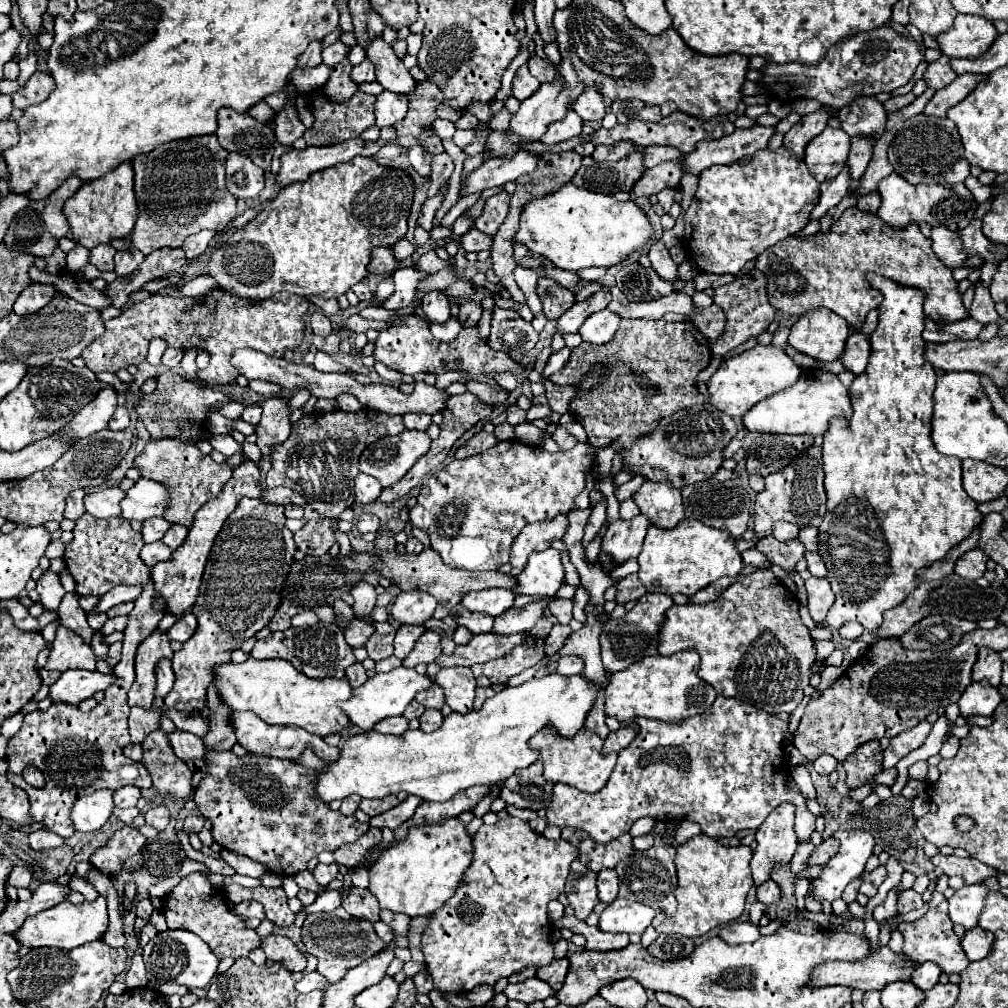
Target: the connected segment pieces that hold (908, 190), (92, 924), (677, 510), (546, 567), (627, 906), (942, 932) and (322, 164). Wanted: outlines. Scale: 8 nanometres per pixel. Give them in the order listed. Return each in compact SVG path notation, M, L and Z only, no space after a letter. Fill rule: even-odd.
M891 173L889 177L885 177L879 187L877 187L879 195L881 195L881 207L877 211L877 217L881 217L887 225L891 227L899 227L905 229L907 225L913 223L929 223L931 227L935 225L953 225L957 223L963 215L967 215L967 211L971 211L973 207L973 195L971 191L963 185L963 183L955 183L955 185L911 185L905 179L901 179L897 173Z
M99 895L95 901L85 901L81 905L73 905L69 901L57 903L33 917L27 917L25 923L15 931L15 939L21 947L61 947L73 949L83 943L101 939L107 929L107 901Z
M645 481L633 495L633 501L639 505L641 513L661 529L673 529L685 519L681 491L669 485L669 481Z
M545 549L529 557L527 567L517 575L515 595L541 595L553 597L555 591L563 585L565 569L557 549Z
M617 897L599 917L599 927L609 933L643 933L655 917L655 909Z
M929 909L923 917L915 919L913 923L899 923L899 931L905 937L903 953L907 953L907 957L913 957L913 961L917 963L933 961L943 969L943 973L961 973L969 965L959 937L953 933L953 923L945 913L939 913L937 909Z
M361 137L349 139L331 147L307 147L303 151L293 149L291 153L281 155L281 169L275 175L277 187L287 187L297 181L305 181L309 173L317 169L325 169L335 163L351 161L357 155L373 157L381 145L373 141L363 141Z

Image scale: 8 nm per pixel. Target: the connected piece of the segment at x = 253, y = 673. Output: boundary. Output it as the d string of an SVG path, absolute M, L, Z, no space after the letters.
M249 657L243 663L227 663L215 669L217 689L223 693L225 703L235 711L251 711L271 725L295 725L321 737L341 733L351 727L349 717L339 709L339 701L351 697L351 685L343 679L311 679L297 671L285 659L257 661Z

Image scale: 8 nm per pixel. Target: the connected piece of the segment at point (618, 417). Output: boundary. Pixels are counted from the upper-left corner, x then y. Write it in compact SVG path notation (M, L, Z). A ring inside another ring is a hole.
M621 319L613 341L605 345L581 343L571 351L567 365L549 379L559 385L577 383L591 365L609 365L605 381L589 393L575 397L571 405L573 417L585 427L587 439L595 447L621 443L629 449L637 439L649 435L663 417L669 417L689 405L703 403L695 389L695 377L711 361L707 337L689 321L669 323L665 319Z

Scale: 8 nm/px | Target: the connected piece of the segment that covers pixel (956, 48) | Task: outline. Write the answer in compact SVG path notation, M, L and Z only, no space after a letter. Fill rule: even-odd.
M957 15L949 31L937 37L941 53L951 59L977 59L989 51L997 39L997 29L991 21L977 15Z

